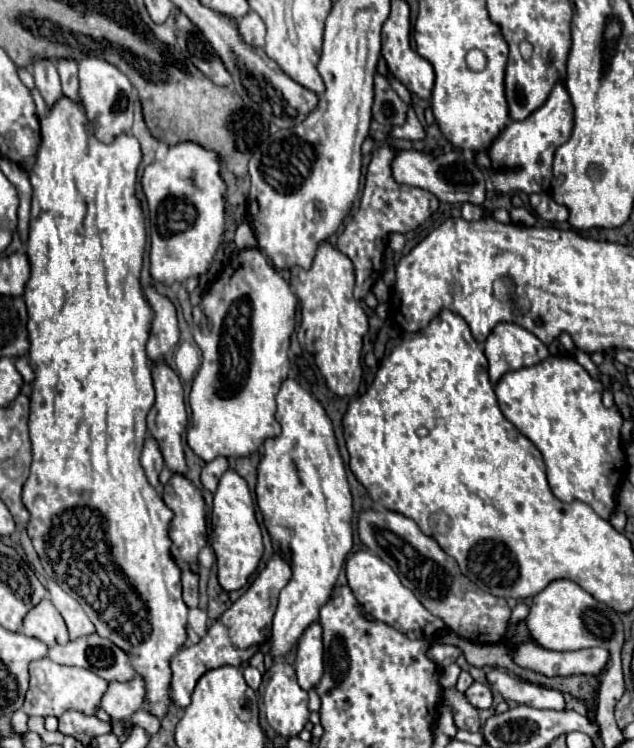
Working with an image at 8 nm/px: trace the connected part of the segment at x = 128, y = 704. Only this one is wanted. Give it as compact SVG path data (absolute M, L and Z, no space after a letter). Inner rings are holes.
M136 674L130 682L112 682L102 698L102 708L114 720L130 720L136 710L142 708L146 698L146 686L142 676Z

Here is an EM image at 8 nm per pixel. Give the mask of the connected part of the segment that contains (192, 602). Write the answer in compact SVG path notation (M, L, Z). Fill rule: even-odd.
M182 570L182 592L184 592L184 602L188 608L198 606L198 574L190 570Z

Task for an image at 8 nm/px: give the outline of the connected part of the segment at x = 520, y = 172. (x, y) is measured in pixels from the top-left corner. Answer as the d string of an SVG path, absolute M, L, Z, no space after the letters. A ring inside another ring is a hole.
M558 82L548 100L534 112L530 114L526 120L522 122L510 122L502 134L494 140L494 144L490 146L488 154L494 166L502 166L504 162L512 162L514 166L520 166L514 172L490 172L490 180L494 184L494 188L502 194L510 192L544 192L550 188L550 180L552 180L552 156L554 150L558 146L562 146L566 142L566 138L570 138L570 130L574 126L574 118L570 118L570 96L566 94L566 86L564 82Z

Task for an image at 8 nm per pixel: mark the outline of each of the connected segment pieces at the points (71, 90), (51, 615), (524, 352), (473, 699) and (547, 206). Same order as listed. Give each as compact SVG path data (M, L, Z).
M58 60L56 62L60 82L62 82L62 94L64 98L70 98L72 102L78 102L78 64L72 60Z
M42 600L26 614L20 632L32 638L38 638L48 646L68 642L68 630L66 630L64 618L60 616L60 612L54 608L50 600Z
M500 322L490 332L484 354L488 358L490 382L496 384L506 372L542 362L548 356L548 348L526 328L510 322Z
M474 682L466 692L464 692L466 700L474 706L474 708L490 708L492 706L492 694L490 688L486 684L478 684Z
M532 194L530 204L536 210L536 214L546 222L564 222L568 218L566 206L556 204L548 194Z

